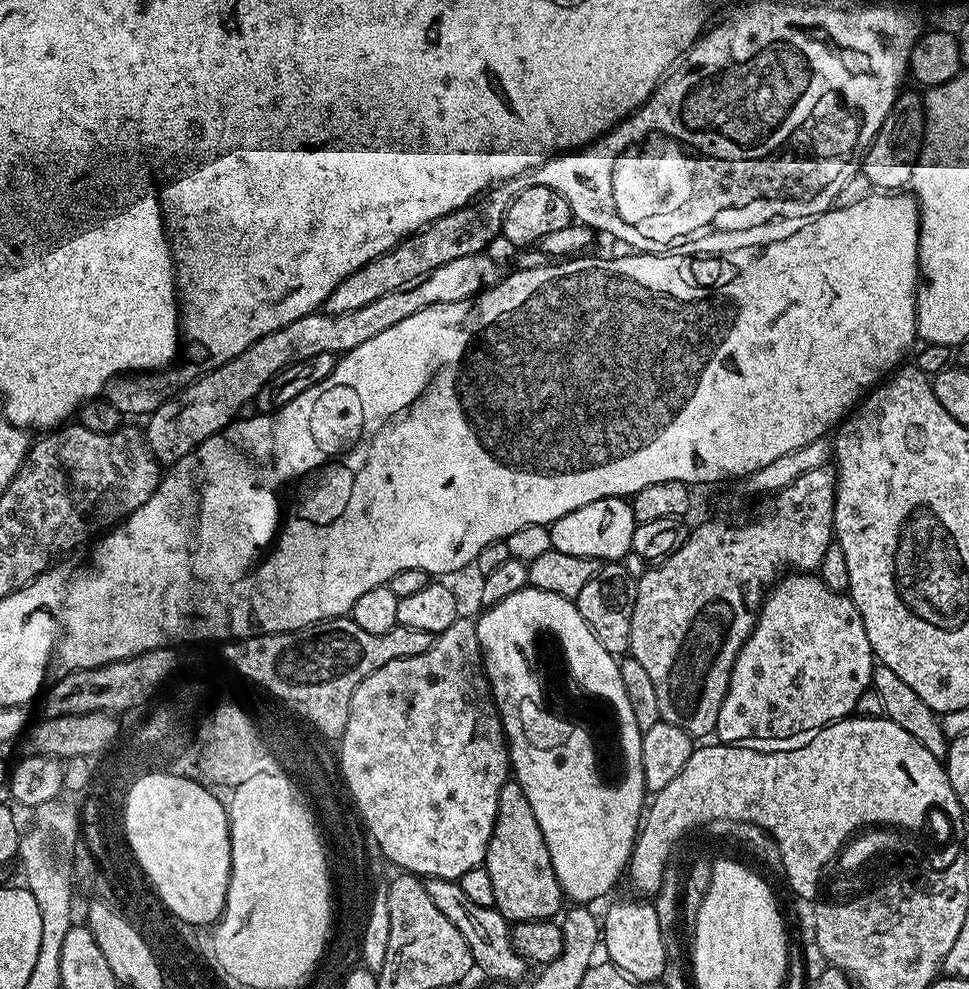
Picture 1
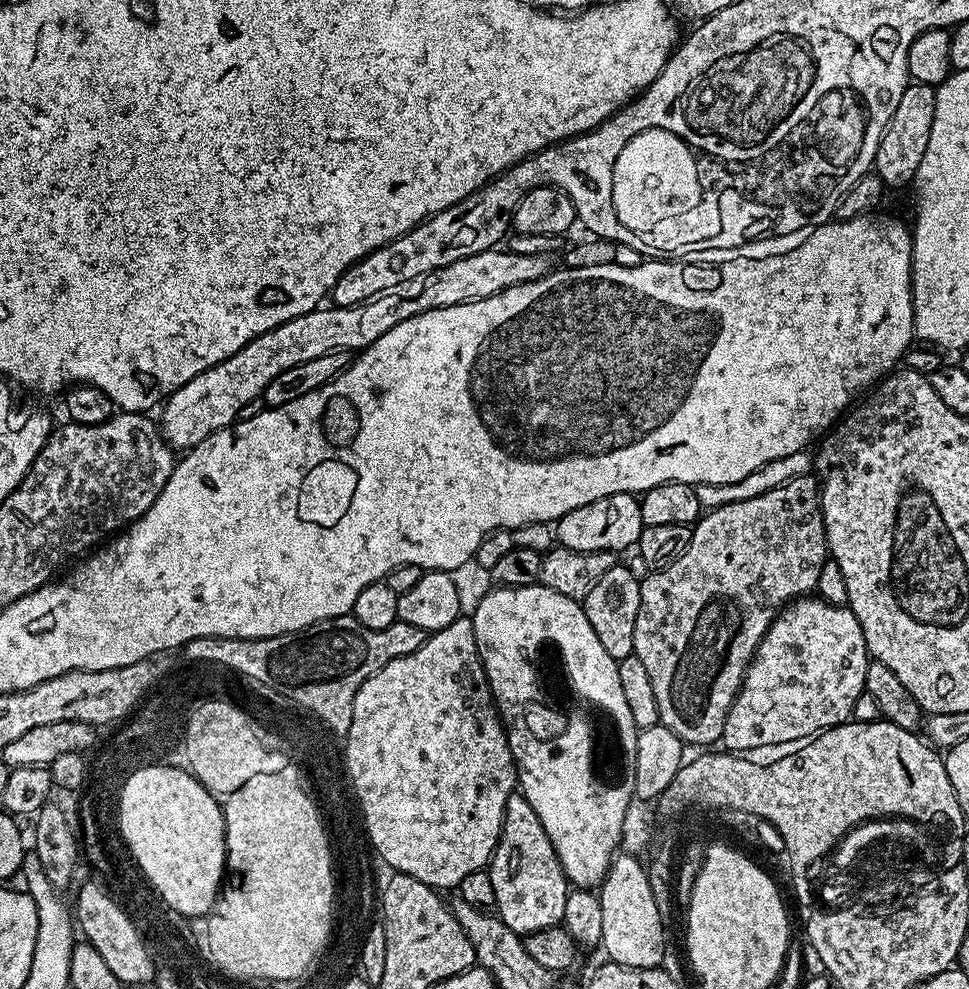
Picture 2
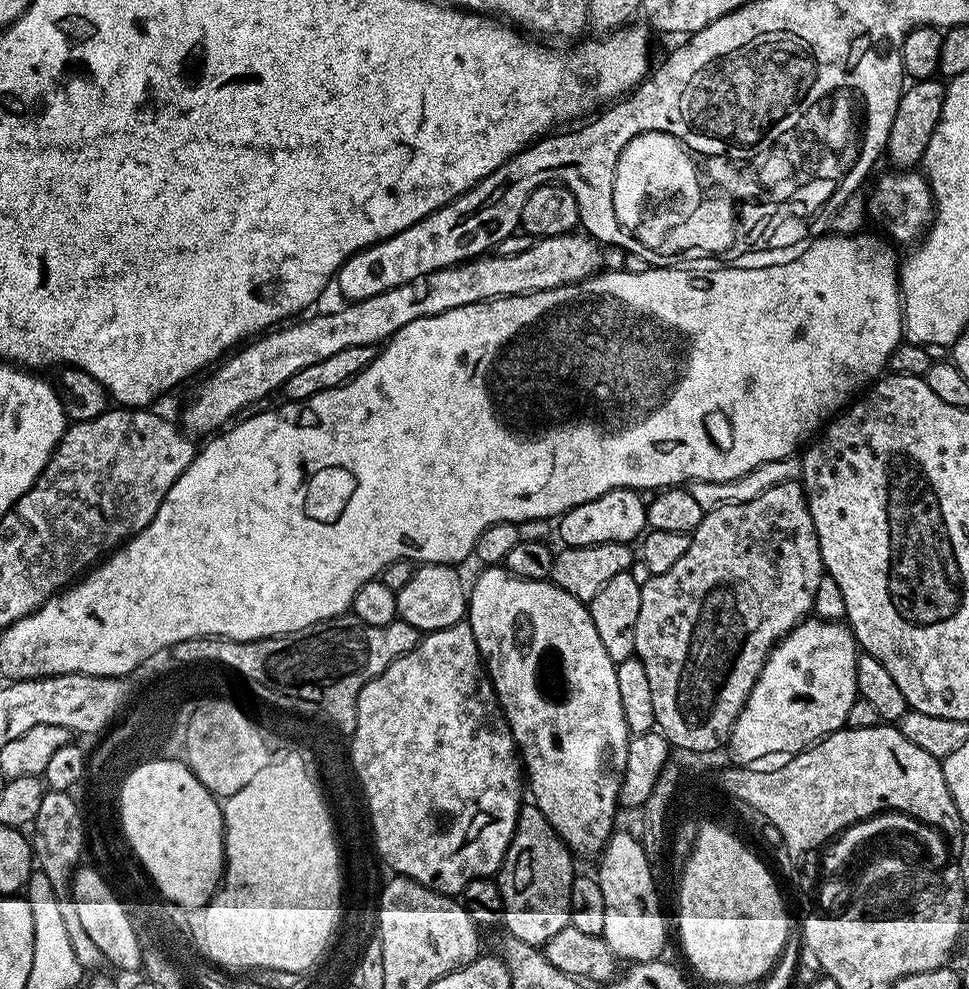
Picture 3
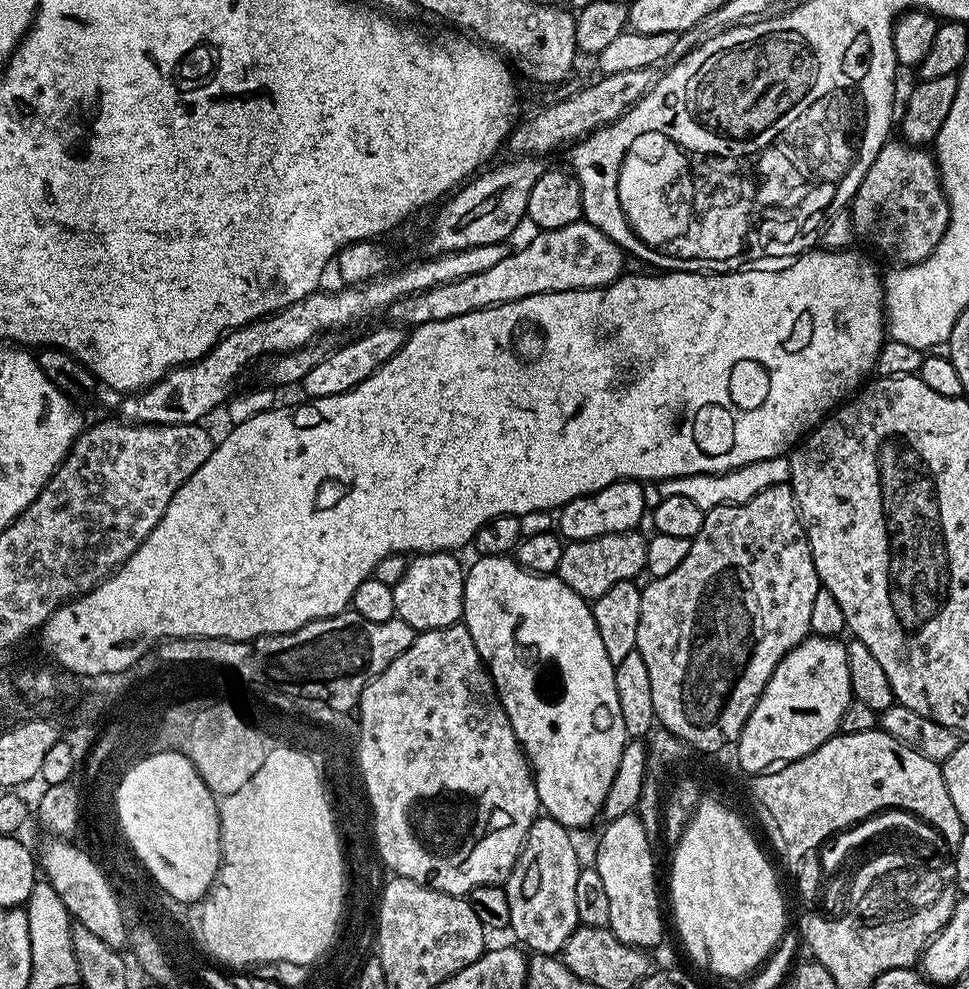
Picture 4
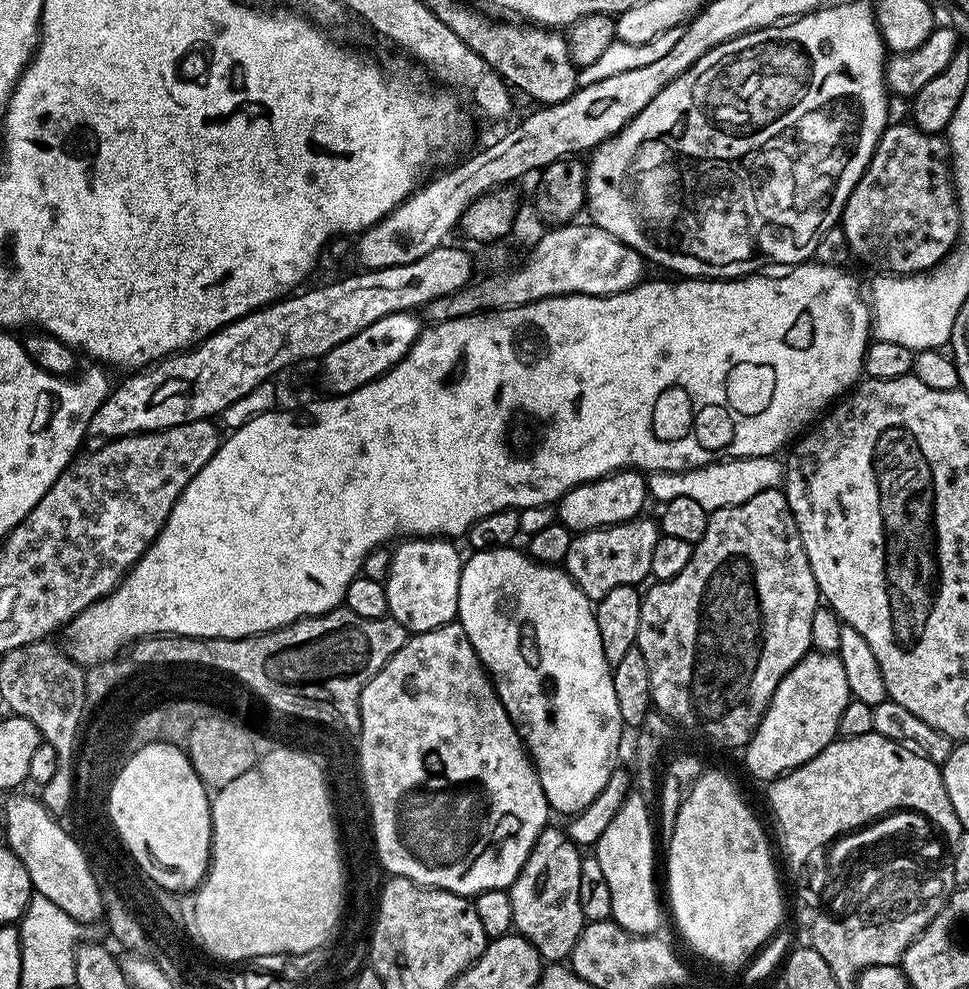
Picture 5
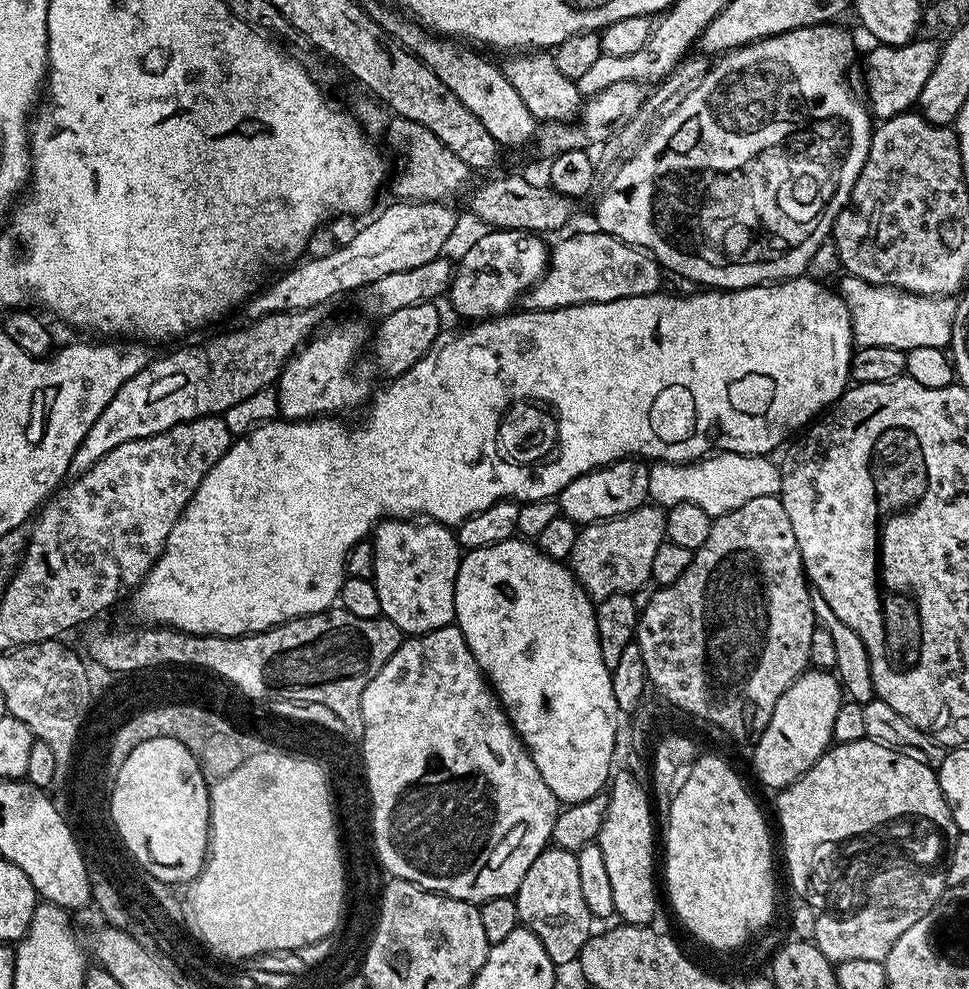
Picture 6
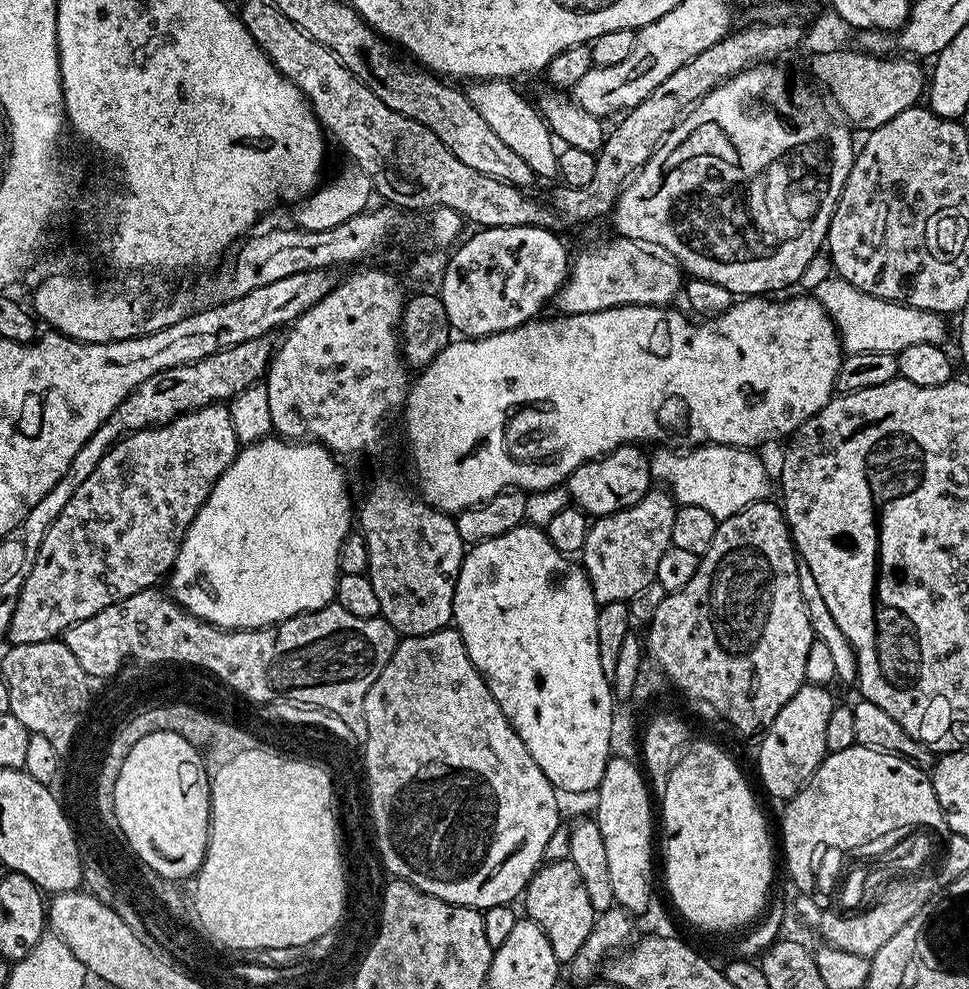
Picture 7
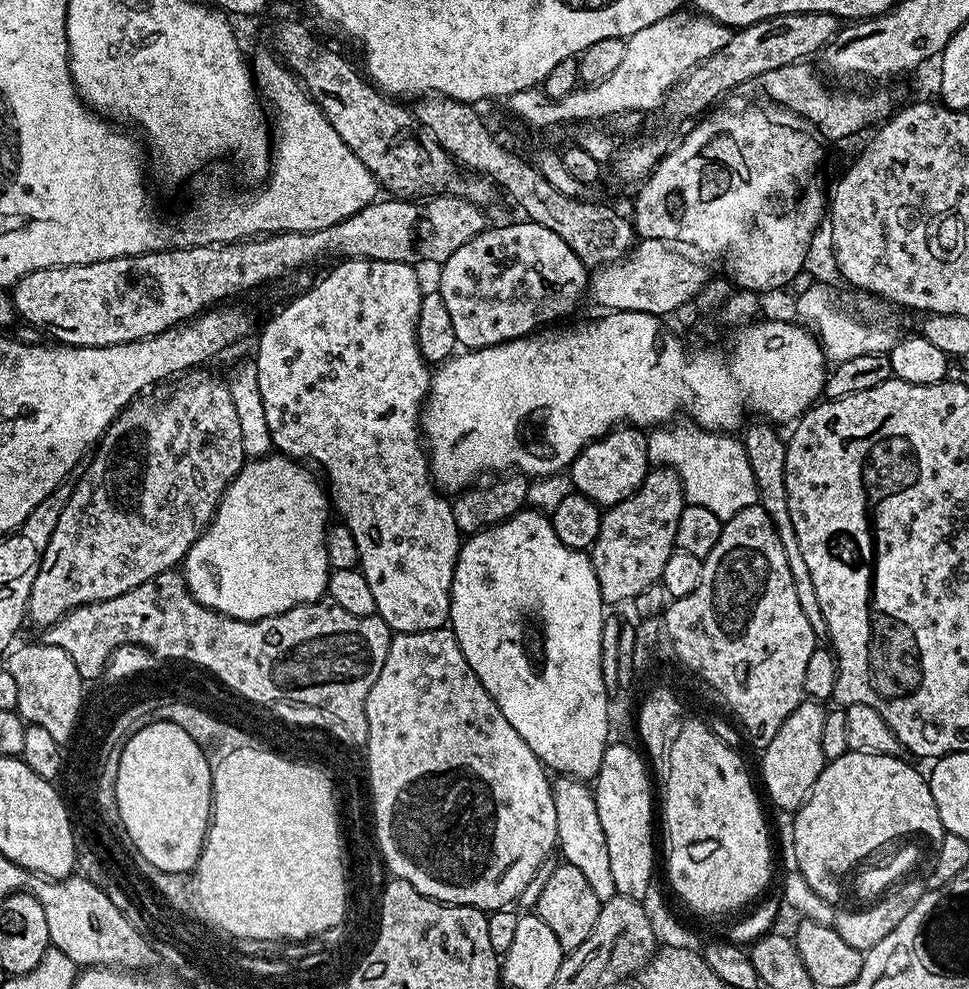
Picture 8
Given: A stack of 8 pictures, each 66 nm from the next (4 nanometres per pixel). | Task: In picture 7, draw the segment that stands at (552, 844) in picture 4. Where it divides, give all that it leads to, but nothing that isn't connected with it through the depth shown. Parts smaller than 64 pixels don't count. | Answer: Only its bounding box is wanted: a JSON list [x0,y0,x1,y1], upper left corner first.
[522,860,597,962]

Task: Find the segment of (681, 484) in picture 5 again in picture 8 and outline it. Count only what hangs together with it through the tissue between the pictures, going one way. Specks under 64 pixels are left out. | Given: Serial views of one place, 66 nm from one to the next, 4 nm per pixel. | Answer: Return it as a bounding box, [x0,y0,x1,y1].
[647,422,757,522]

